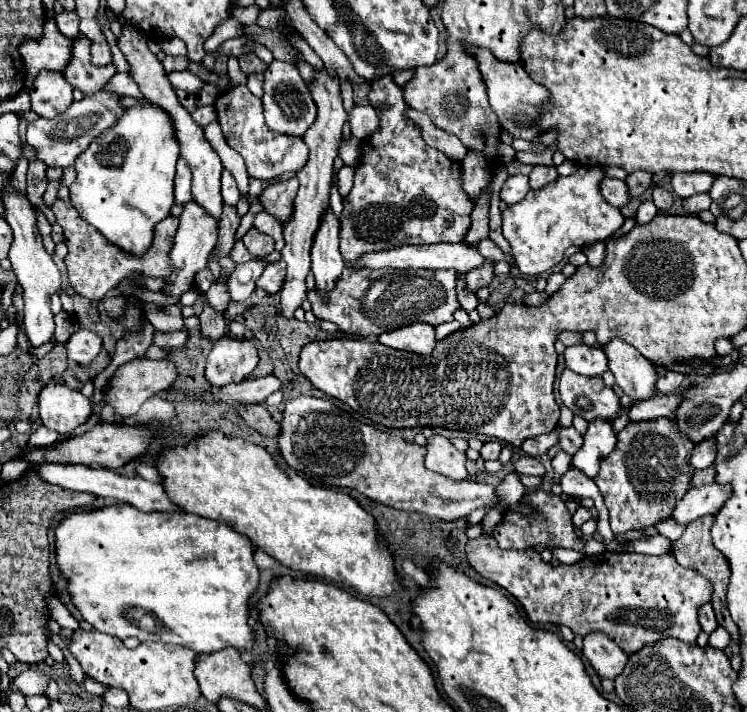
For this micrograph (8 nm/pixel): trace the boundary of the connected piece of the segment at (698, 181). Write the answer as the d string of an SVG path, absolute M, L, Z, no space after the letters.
M692 171L692 173L674 173L672 175L672 187L674 193L682 199L696 195L696 193L706 193L712 187L714 175L704 173L704 171Z

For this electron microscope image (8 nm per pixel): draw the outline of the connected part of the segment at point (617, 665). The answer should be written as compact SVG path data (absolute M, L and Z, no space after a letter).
M600 633L584 637L582 653L596 669L600 679L616 679L616 675L622 673L628 661L628 655L624 655L624 651L620 651L620 647L612 639L608 639L608 635Z

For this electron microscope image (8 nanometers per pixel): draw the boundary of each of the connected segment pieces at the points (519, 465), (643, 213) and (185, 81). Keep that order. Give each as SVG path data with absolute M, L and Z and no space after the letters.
M520 457L516 463L514 463L514 469L518 473L526 473L526 475L544 475L544 465L534 459L534 457Z
M644 201L644 203L638 207L636 221L638 221L640 225L644 225L644 223L650 223L650 221L652 221L656 215L658 215L658 209L656 209L656 205L654 205L652 201Z
M174 71L174 73L168 73L168 81L174 89L184 89L184 91L190 91L190 93L196 93L204 87L204 81L198 79L196 75L192 75L190 71Z

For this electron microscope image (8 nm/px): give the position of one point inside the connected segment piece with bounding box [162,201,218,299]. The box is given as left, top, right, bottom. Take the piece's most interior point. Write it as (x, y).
(196, 237)

